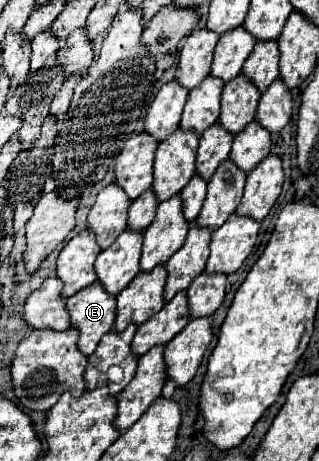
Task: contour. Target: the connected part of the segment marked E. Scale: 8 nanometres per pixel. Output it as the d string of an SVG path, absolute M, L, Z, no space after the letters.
M99 281L91 283L87 289L81 289L67 299L67 309L71 313L71 325L79 329L79 349L85 355L91 355L99 345L101 337L115 327L117 301L111 293L105 291Z

